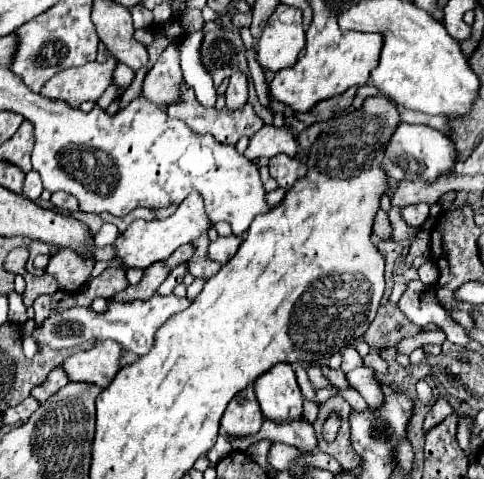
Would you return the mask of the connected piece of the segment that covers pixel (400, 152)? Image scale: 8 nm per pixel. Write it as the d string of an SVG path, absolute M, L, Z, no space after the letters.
M398 124L394 134L390 136L386 150L384 150L384 160L382 160L382 170L390 180L424 180L430 182L438 178L440 174L446 174L448 170L454 168L456 156L454 156L454 146L448 136L442 132L422 126L422 124Z

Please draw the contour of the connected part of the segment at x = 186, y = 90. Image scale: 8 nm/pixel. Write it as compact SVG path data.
M188 84L180 86L180 96L178 96L178 100L174 104L168 106L168 116L182 120L192 132L212 134L216 138L216 142L220 142L220 144L236 144L238 138L242 138L242 136L254 136L262 128L262 120L254 114L254 110L252 110L250 104L244 104L242 108L232 110L232 112L228 108L222 108L222 110L204 108L202 104L198 104L198 100L194 96L194 90Z

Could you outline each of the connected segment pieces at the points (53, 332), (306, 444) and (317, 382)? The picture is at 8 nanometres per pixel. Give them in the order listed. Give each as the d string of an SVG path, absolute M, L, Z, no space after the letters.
M154 294L146 302L130 302L130 304L118 304L110 302L106 314L96 314L92 308L68 308L60 314L52 314L46 322L44 328L34 330L34 340L36 344L50 344L50 348L70 348L84 344L90 338L96 340L116 340L118 344L124 346L124 350L132 350L138 356L144 356L150 346L154 344L154 332L174 314L180 310L186 310L192 302L188 298L176 298L176 294L170 296L160 296Z
M302 418L294 420L294 424L274 424L272 420L264 420L262 428L252 436L252 442L270 440L270 442L284 442L288 446L298 448L300 452L314 452L318 446L314 428Z
M311 366L307 372L311 384L317 389L322 389L324 387L333 387L328 380L322 374L319 366Z

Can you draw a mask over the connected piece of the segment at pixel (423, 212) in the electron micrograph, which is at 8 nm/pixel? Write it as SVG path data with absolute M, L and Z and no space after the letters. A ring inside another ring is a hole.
M426 202L402 208L402 218L412 228L420 228L424 224L424 220L428 218L428 214L430 214L430 204L426 204Z

